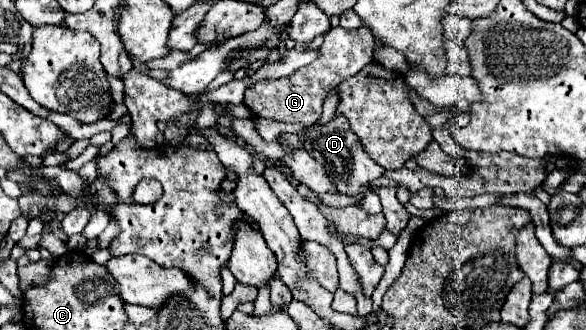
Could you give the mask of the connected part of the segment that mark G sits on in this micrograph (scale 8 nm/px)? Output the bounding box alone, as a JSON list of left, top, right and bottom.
[243,27,375,127]

